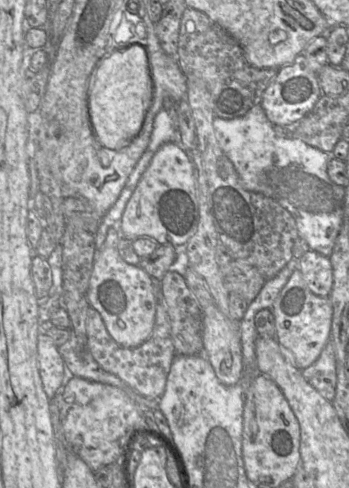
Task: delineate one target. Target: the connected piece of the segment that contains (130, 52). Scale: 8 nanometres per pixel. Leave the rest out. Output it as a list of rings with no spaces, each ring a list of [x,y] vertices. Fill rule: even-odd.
[[[134,43],[114,50],[98,66],[87,105],[94,133],[110,149],[121,149],[140,132],[152,99],[152,79],[145,48]]]

